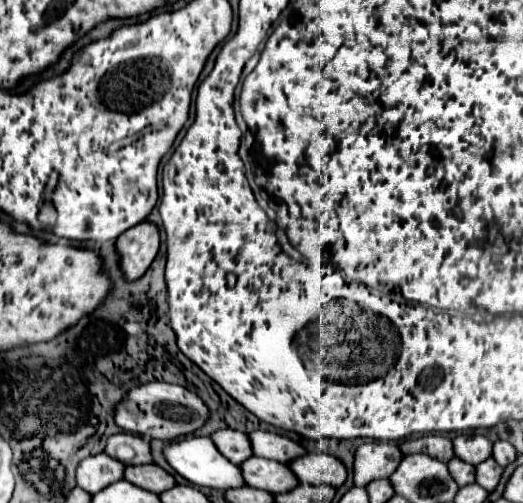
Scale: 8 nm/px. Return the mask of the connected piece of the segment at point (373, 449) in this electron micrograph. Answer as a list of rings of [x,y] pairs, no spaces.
[[[368,442],[358,446],[354,454],[354,484],[366,486],[372,480],[388,478],[400,460],[402,452],[394,442]]]

